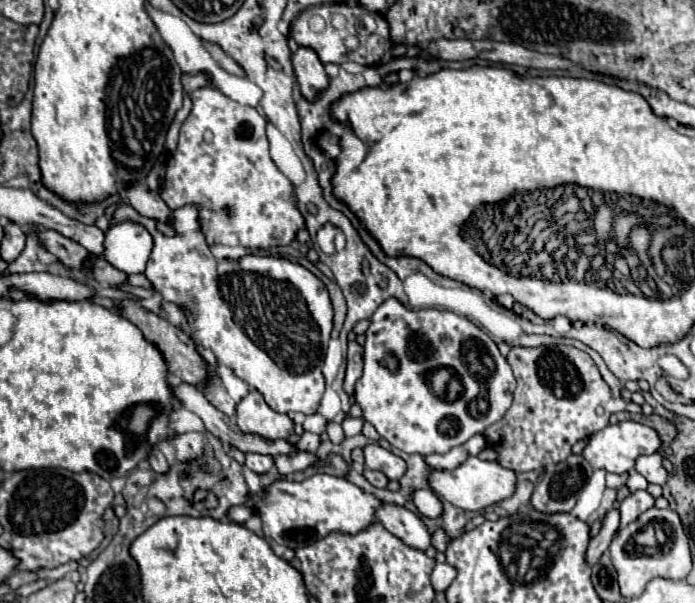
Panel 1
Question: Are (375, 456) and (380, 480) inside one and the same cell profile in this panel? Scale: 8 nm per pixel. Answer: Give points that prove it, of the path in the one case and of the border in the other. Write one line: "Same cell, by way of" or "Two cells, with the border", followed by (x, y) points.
Two cells, with the border (364, 467), (368, 469), (382, 471), (382, 473), (384, 473), (384, 475), (386, 475), (386, 477), (388, 477), (389, 480)

